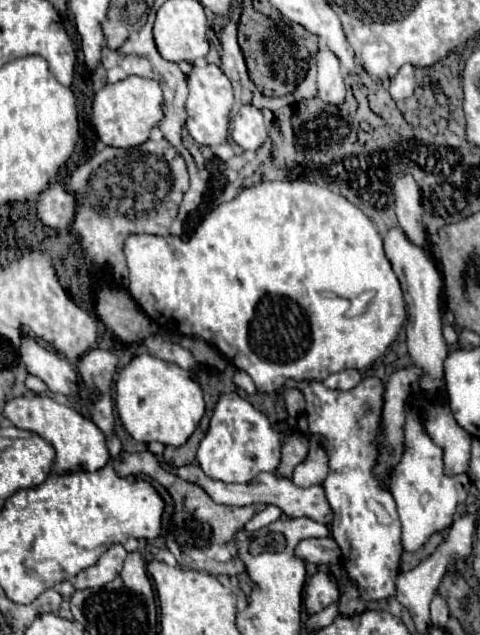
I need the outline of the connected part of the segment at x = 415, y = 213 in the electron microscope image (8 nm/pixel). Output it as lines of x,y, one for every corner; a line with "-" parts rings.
402,174
394,186
396,194
396,216
406,238
418,246
426,246
426,230
422,224
422,206
420,206
420,190
410,174

